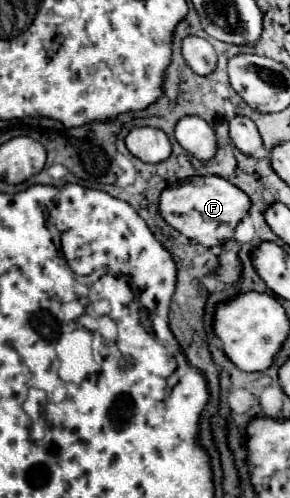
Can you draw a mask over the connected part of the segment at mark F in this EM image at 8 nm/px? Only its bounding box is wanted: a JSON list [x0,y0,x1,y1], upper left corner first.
[160,176,250,246]

